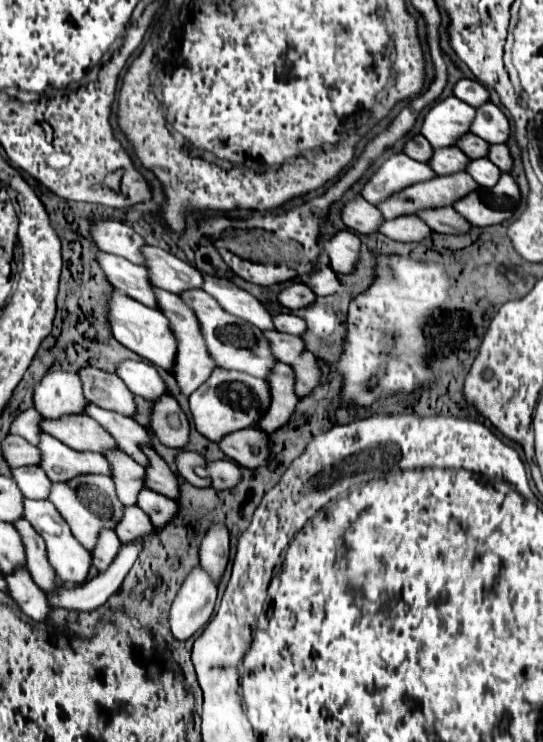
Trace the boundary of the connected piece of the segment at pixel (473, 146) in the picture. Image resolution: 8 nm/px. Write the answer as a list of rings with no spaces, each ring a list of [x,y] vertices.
[[[464,134],[464,138],[458,138],[456,146],[468,156],[468,158],[482,158],[488,152],[488,142],[484,142],[482,138],[476,138],[474,134]]]

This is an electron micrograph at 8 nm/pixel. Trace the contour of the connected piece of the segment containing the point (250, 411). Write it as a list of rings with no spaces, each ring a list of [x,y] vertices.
[[[216,368],[210,378],[190,396],[190,412],[196,430],[212,442],[218,442],[224,434],[254,426],[270,404],[268,384],[262,378],[254,378],[236,370]]]

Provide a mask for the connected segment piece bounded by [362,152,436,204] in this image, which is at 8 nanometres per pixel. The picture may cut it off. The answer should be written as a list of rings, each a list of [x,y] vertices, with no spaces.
[[[402,152],[392,154],[380,164],[380,168],[372,174],[372,178],[366,180],[366,184],[362,186],[362,196],[370,204],[378,204],[386,196],[390,196],[410,184],[430,180],[434,176],[436,174],[424,162],[416,162]]]

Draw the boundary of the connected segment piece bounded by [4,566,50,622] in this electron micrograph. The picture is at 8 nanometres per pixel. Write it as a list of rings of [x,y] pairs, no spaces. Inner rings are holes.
[[[16,568],[12,574],[6,574],[6,586],[10,598],[20,606],[20,610],[32,620],[44,620],[50,612],[50,604],[44,598],[44,592],[32,582],[26,568]]]

